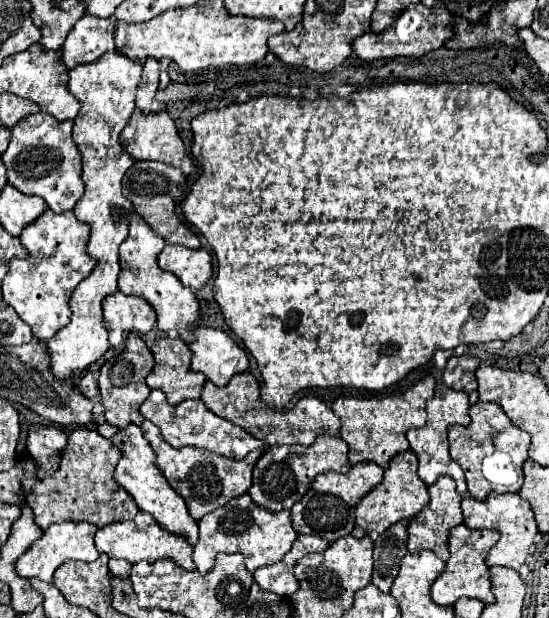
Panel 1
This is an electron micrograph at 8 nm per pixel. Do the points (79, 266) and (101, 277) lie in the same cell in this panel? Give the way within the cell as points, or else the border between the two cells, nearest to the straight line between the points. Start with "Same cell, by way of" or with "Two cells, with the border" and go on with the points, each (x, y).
Two cells, with the border (70, 306), (69, 301), (74, 290), (90, 276), (91, 271), (95, 268), (95, 258), (92, 258), (86, 252), (86, 246), (89, 242), (89, 228)

